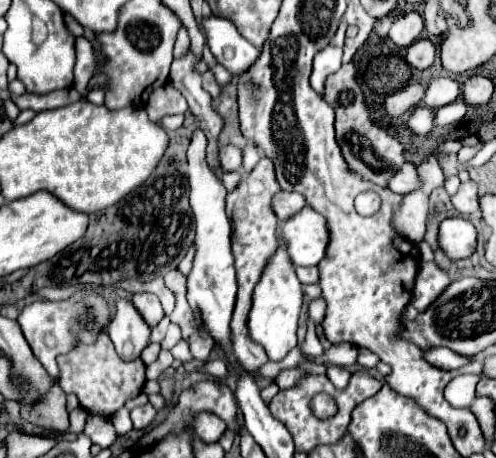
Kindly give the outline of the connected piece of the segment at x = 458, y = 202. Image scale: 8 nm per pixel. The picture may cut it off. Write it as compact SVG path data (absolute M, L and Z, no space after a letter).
M466 181L460 185L460 191L452 197L454 207L462 215L472 215L480 213L480 195L478 195L478 185L474 181Z

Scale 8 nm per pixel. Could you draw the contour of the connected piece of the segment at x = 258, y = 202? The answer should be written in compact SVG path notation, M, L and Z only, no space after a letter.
M262 157L258 165L232 189L226 197L226 213L232 223L232 253L234 253L234 265L236 265L236 279L238 279L238 295L236 295L236 309L232 317L232 341L234 341L234 355L244 365L246 371L254 373L264 363L268 363L268 355L264 349L248 339L246 333L246 317L252 305L252 289L260 279L260 273L266 265L266 259L276 249L276 231L278 231L278 217L272 213L272 197L282 191L280 185L276 185L276 173L272 161L268 157Z

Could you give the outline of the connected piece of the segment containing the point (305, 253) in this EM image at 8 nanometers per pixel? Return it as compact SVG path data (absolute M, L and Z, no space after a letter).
M304 207L298 215L282 225L282 235L288 241L288 253L294 265L310 267L324 259L328 247L328 221L312 207Z

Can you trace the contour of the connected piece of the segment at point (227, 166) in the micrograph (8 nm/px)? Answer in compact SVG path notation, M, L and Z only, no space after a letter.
M226 145L220 149L220 163L224 171L238 171L242 167L242 149L236 145Z

